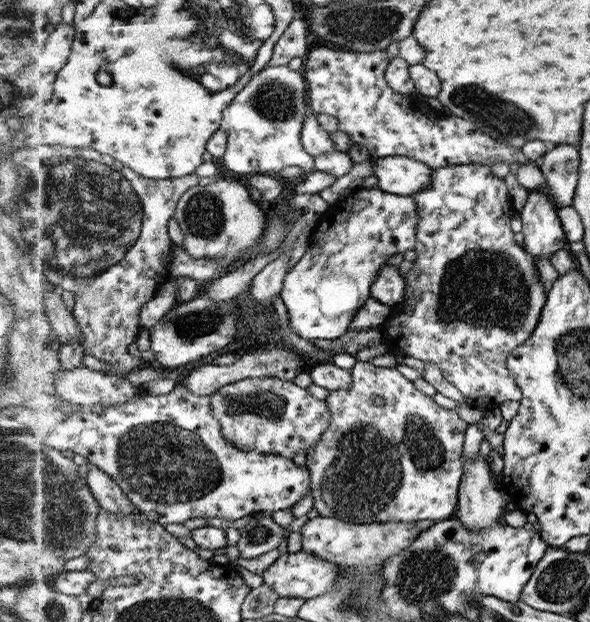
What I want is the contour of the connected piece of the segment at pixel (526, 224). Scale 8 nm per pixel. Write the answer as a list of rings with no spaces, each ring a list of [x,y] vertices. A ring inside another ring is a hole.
[[[531,191],[520,212],[523,246],[533,259],[548,259],[559,249],[566,249],[567,236],[564,233],[558,207],[543,192]]]

